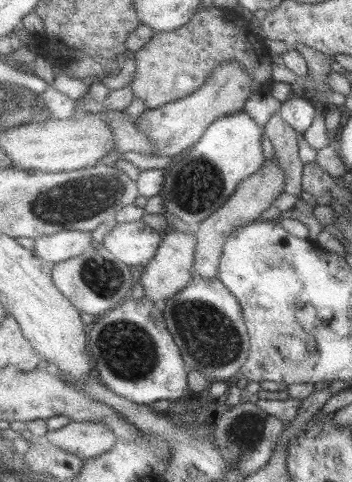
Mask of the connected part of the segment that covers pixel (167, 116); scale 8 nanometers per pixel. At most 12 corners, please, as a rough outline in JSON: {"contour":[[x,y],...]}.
{"contour":[[226,60],[192,94],[147,109],[138,128],[176,159],[213,120],[240,111],[248,72]]}

